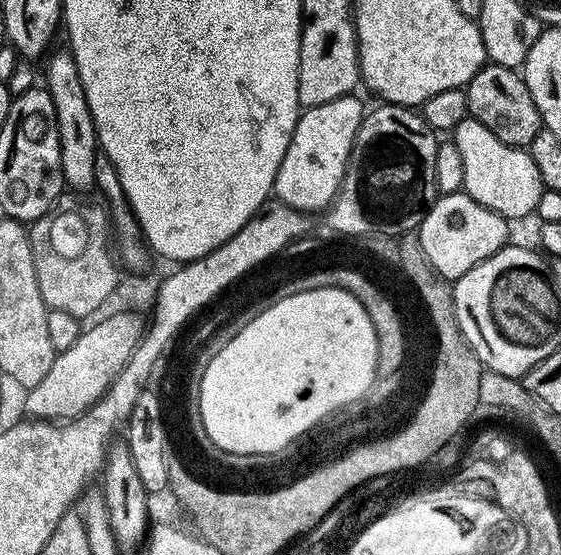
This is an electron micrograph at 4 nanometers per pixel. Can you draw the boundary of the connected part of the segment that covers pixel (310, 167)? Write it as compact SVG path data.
M358 94L342 95L337 101L325 101L325 105L308 107L302 112L295 126L289 149L277 169L274 194L295 211L326 212L335 202L340 183L349 171L351 150L359 127L363 124L365 106Z

